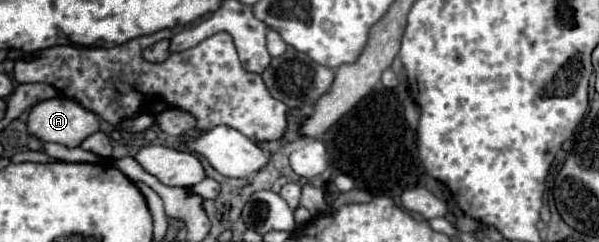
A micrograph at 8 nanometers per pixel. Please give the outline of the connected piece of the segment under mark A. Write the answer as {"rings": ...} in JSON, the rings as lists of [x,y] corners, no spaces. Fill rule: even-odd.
{"rings":[[[57,96],[31,108],[27,128],[43,142],[79,146],[83,138],[99,130],[99,116],[69,98]]]}

